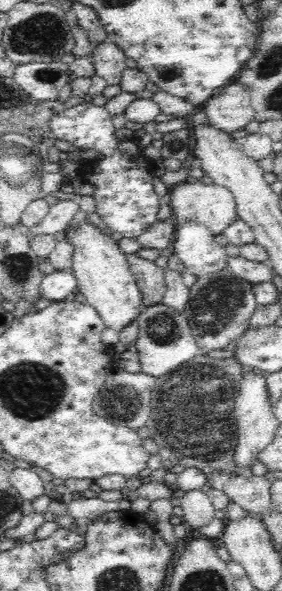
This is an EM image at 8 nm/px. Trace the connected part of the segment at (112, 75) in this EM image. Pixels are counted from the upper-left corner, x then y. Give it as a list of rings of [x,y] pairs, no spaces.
[[[108,40],[95,46],[93,63],[96,75],[105,79],[108,85],[119,85],[127,69],[125,61],[128,57],[120,47]]]

